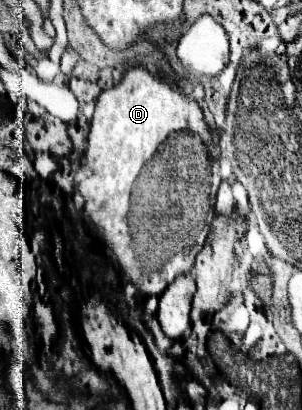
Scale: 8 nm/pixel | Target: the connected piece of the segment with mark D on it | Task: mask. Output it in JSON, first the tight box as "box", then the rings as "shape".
{"box":[73,67,211,297],"shape":[[[143,67],[129,69],[117,87],[101,91],[95,105],[87,149],[83,155],[83,163],[91,169],[91,175],[77,185],[73,203],[77,209],[81,209],[83,219],[97,229],[113,267],[125,281],[139,287],[143,297],[159,297],[161,291],[165,291],[165,287],[177,279],[177,275],[191,271],[197,253],[205,243],[205,229],[200,231],[200,227],[193,227],[195,231],[183,233],[179,239],[161,239],[161,251],[155,259],[157,265],[151,265],[151,271],[145,271],[131,247],[127,225],[131,187],[139,177],[139,171],[145,167],[145,163],[149,163],[149,159],[153,159],[153,155],[157,155],[169,135],[185,131],[197,137],[211,135],[197,101],[185,97],[179,87],[169,85],[165,79],[149,73]]]}

